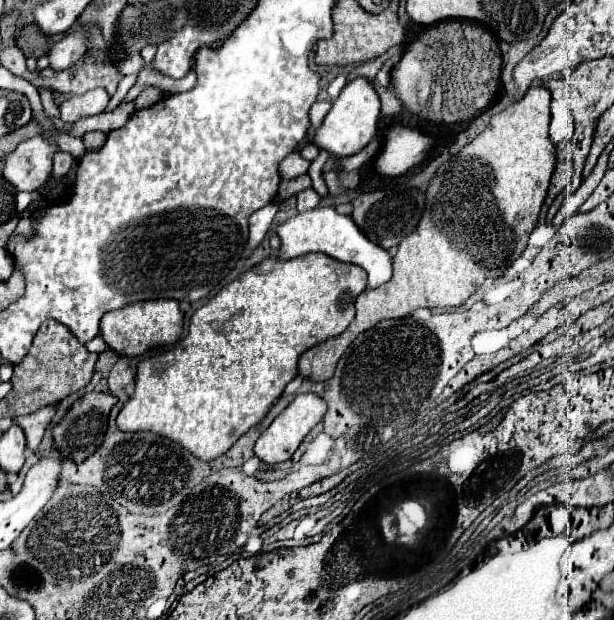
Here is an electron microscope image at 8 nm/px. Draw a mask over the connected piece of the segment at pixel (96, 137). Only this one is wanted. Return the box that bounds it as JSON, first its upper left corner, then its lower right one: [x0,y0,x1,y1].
[82,131,106,151]

